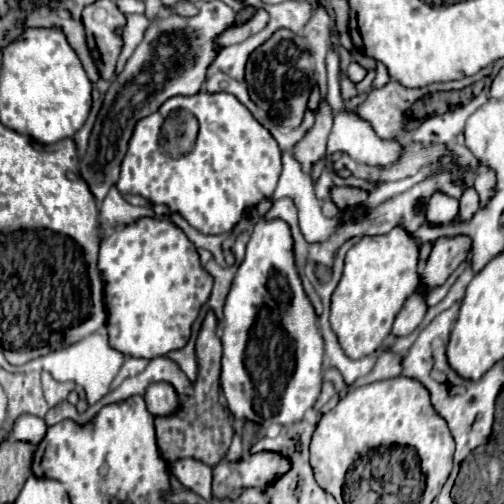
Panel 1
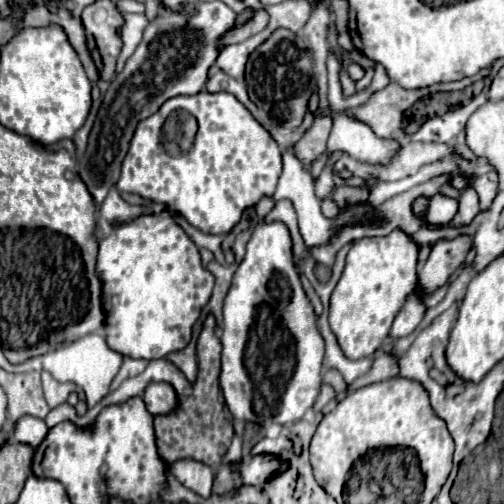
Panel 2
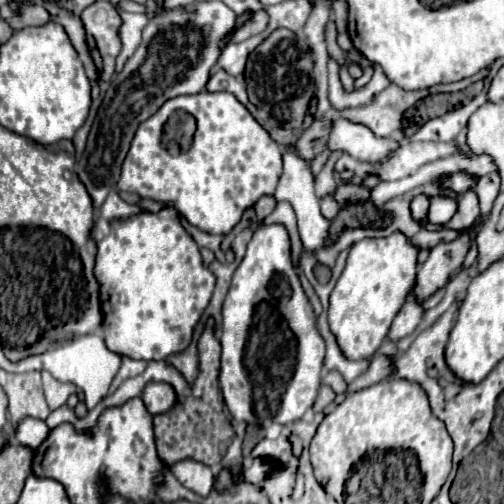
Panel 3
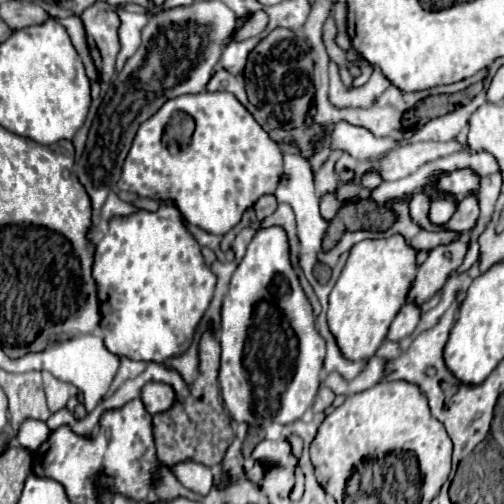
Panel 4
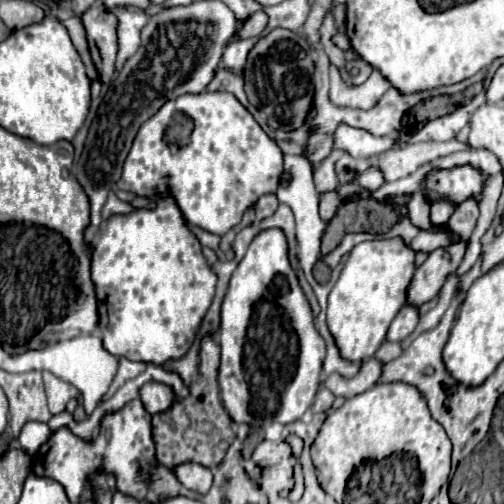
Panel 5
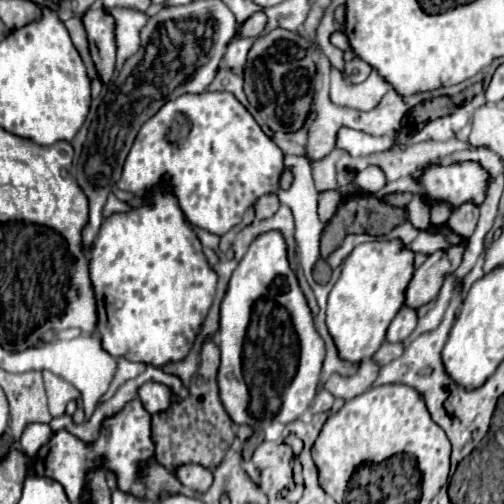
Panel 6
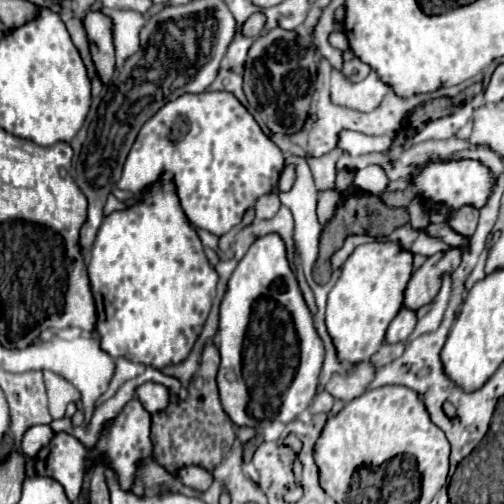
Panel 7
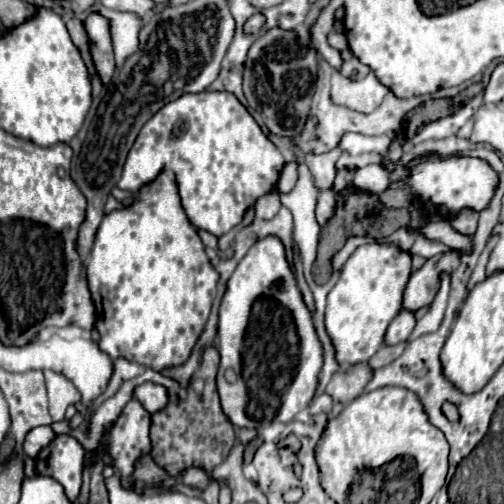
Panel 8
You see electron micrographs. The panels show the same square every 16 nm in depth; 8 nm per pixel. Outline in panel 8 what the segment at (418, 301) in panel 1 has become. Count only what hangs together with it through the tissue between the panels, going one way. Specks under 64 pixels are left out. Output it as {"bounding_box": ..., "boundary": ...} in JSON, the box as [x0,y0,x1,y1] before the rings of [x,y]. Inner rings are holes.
{"bounding_box":[384,310,416,344],"boundary":[[[400,310],[398,316],[390,322],[388,330],[386,330],[386,338],[384,342],[386,344],[398,344],[398,342],[406,342],[410,332],[414,330],[416,326],[416,318],[414,318],[414,312],[410,310]]]}

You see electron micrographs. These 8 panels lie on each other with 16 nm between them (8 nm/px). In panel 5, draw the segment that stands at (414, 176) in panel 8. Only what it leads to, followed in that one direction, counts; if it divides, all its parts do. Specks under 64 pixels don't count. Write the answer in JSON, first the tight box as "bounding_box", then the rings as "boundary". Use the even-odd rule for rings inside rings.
{"bounding_box":[424,166,482,204],"boundary":[[[472,166],[452,168],[452,170],[436,170],[428,174],[424,188],[432,198],[448,196],[454,204],[474,196],[480,200],[482,190],[482,174]]]}

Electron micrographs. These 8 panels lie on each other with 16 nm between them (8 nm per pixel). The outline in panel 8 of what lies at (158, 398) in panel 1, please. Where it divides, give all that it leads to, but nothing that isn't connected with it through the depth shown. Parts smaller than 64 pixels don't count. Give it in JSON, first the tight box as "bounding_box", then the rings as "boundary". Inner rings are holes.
{"bounding_box":[134,382,168,414],"boundary":[[[146,382],[146,384],[142,384],[140,388],[136,388],[136,396],[134,396],[134,398],[138,398],[140,404],[142,404],[150,414],[154,414],[154,412],[166,408],[166,404],[168,404],[168,390],[166,390],[164,386],[160,386],[160,384]]]}

